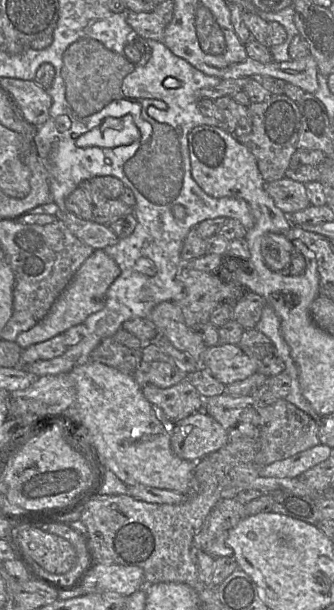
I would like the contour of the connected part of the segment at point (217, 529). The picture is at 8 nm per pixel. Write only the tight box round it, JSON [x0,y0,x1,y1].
[193,498,245,558]

